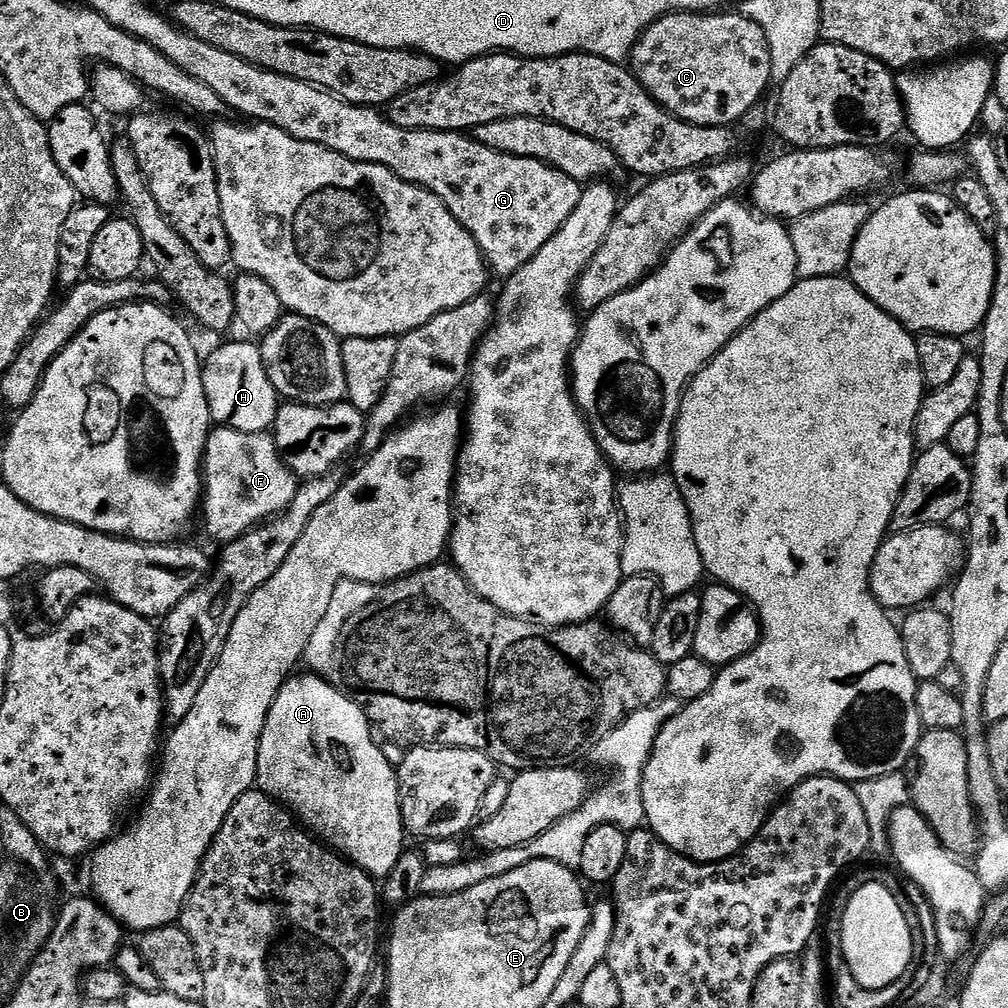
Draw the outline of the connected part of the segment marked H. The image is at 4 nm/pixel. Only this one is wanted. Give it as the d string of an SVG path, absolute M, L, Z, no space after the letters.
M224 344L213 350L202 364L204 393L217 425L239 432L267 433L275 425L278 397L266 374L259 347L252 344Z

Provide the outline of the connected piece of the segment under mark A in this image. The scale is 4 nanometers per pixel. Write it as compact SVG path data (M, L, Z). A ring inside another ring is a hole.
M296 674L285 680L270 706L258 746L255 787L287 806L301 821L304 819L325 845L357 864L369 876L386 878L406 851L402 784L397 769L394 764L392 768L383 750L376 745L373 725L351 695L338 690L335 683L327 684L323 675L307 675Z

